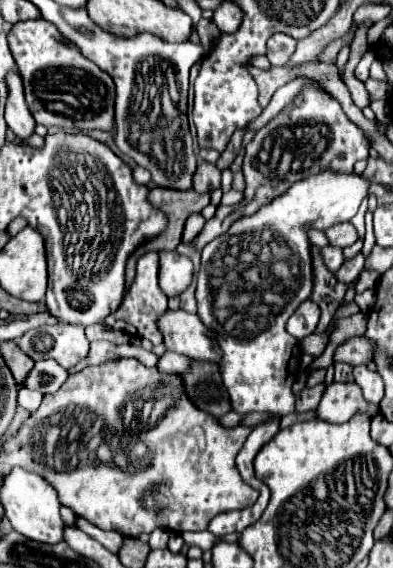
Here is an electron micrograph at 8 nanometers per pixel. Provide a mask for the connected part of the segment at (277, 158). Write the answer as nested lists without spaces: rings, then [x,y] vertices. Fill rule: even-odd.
[[[306,87],[304,93],[300,93],[292,105],[282,109],[266,127],[256,131],[254,139],[244,147],[244,201],[230,207],[218,205],[216,215],[210,221],[206,221],[204,229],[188,245],[200,251],[216,235],[222,235],[238,217],[256,211],[260,203],[266,203],[268,199],[284,193],[288,187],[292,187],[292,183],[300,179],[306,179],[322,171],[348,175],[354,173],[354,163],[358,159],[368,159],[370,147],[370,137],[346,117],[346,113],[342,111],[340,103],[334,101],[334,97],[330,97],[322,87]]]

